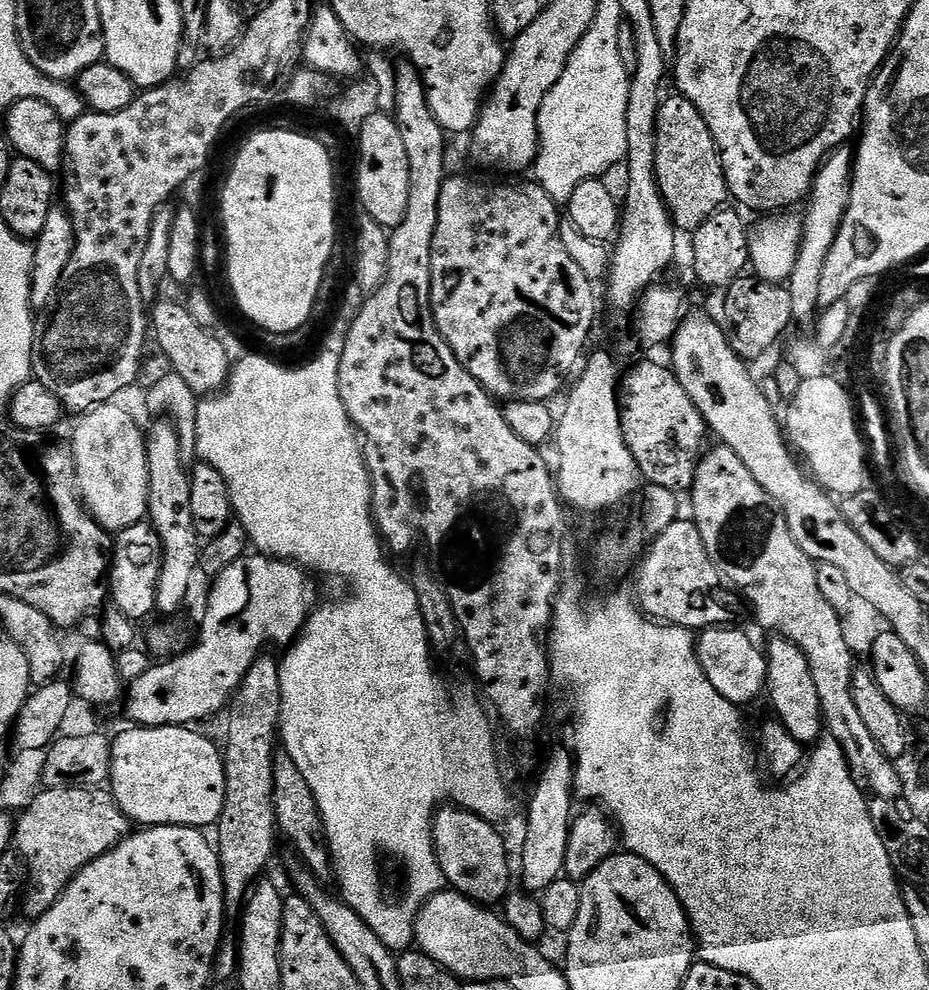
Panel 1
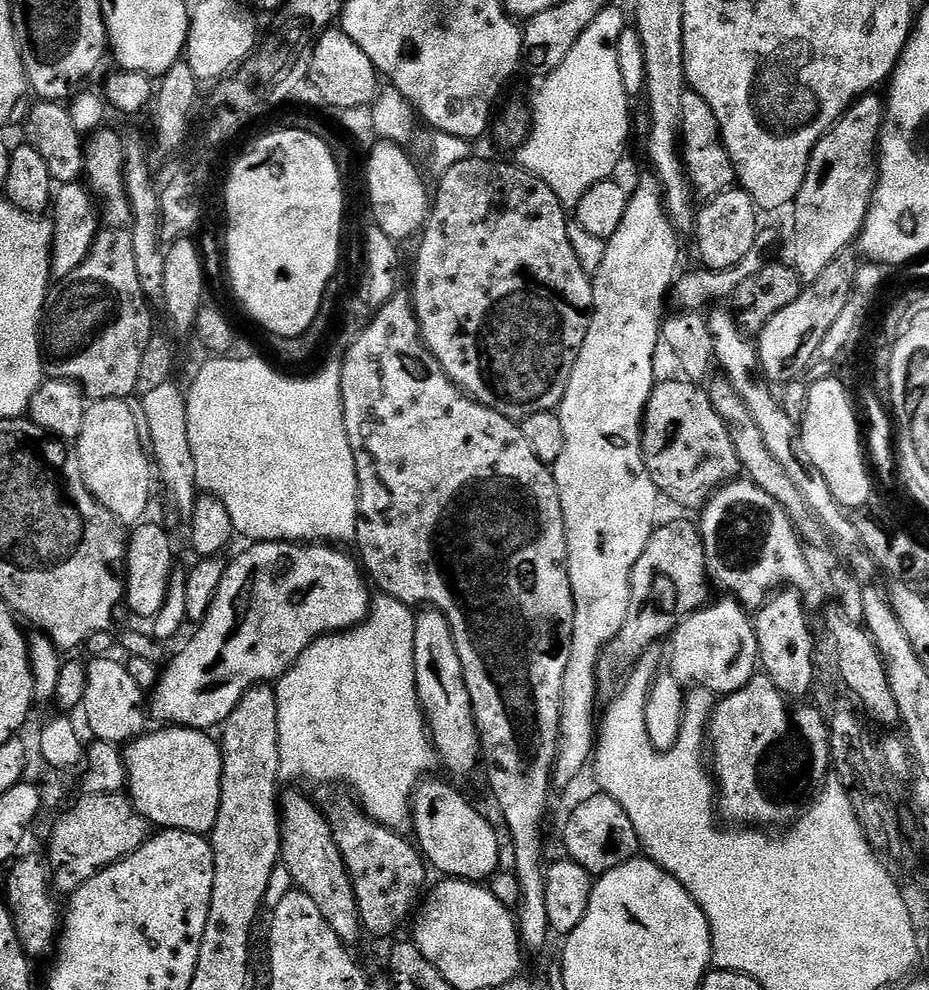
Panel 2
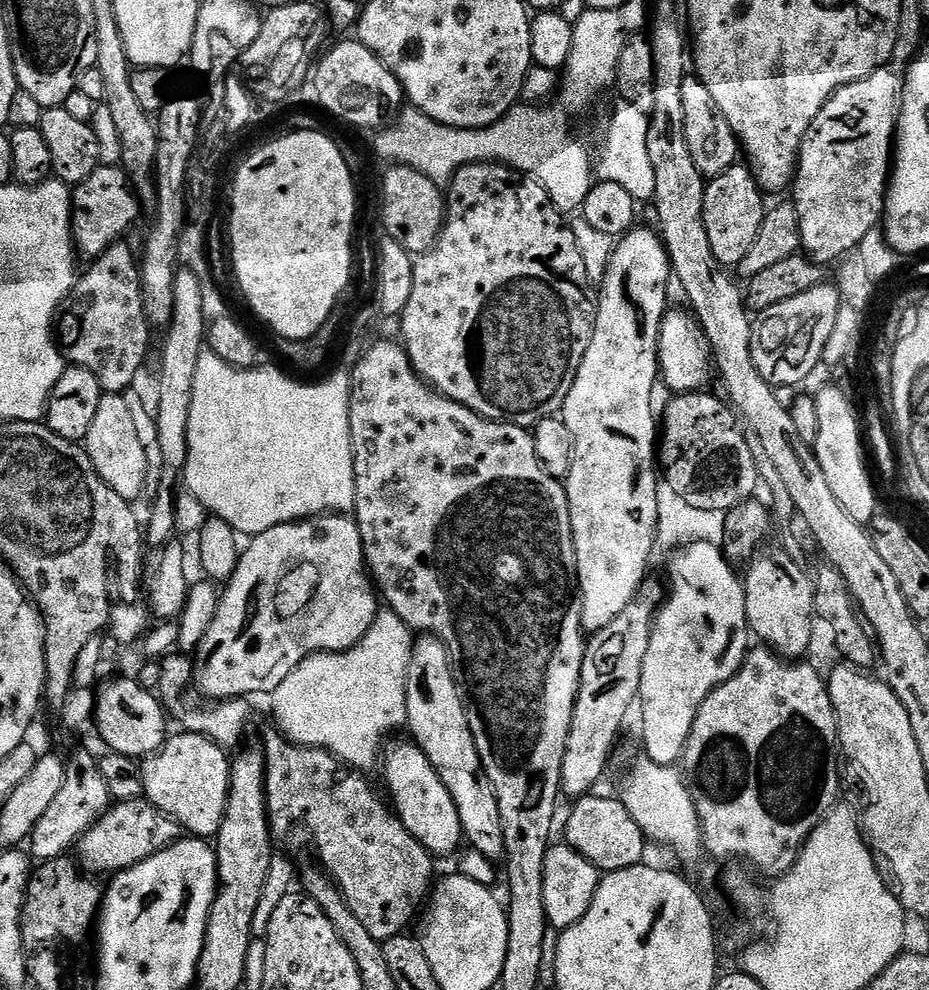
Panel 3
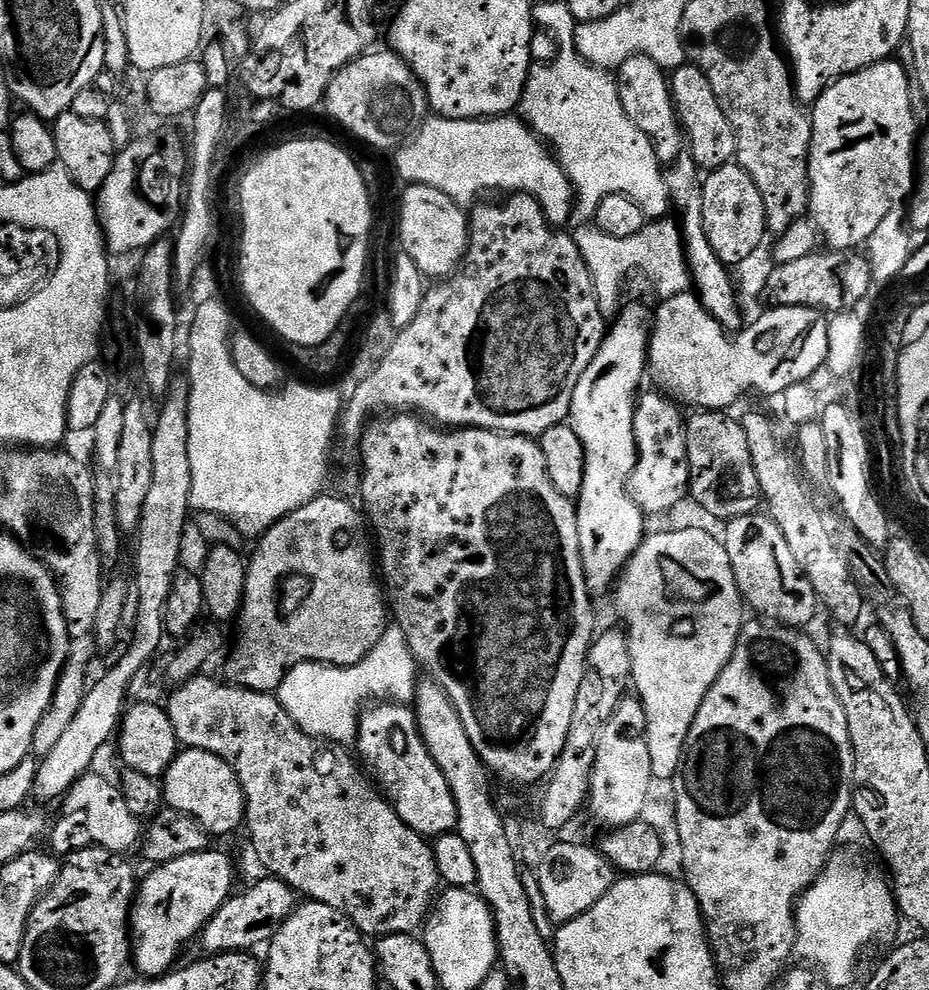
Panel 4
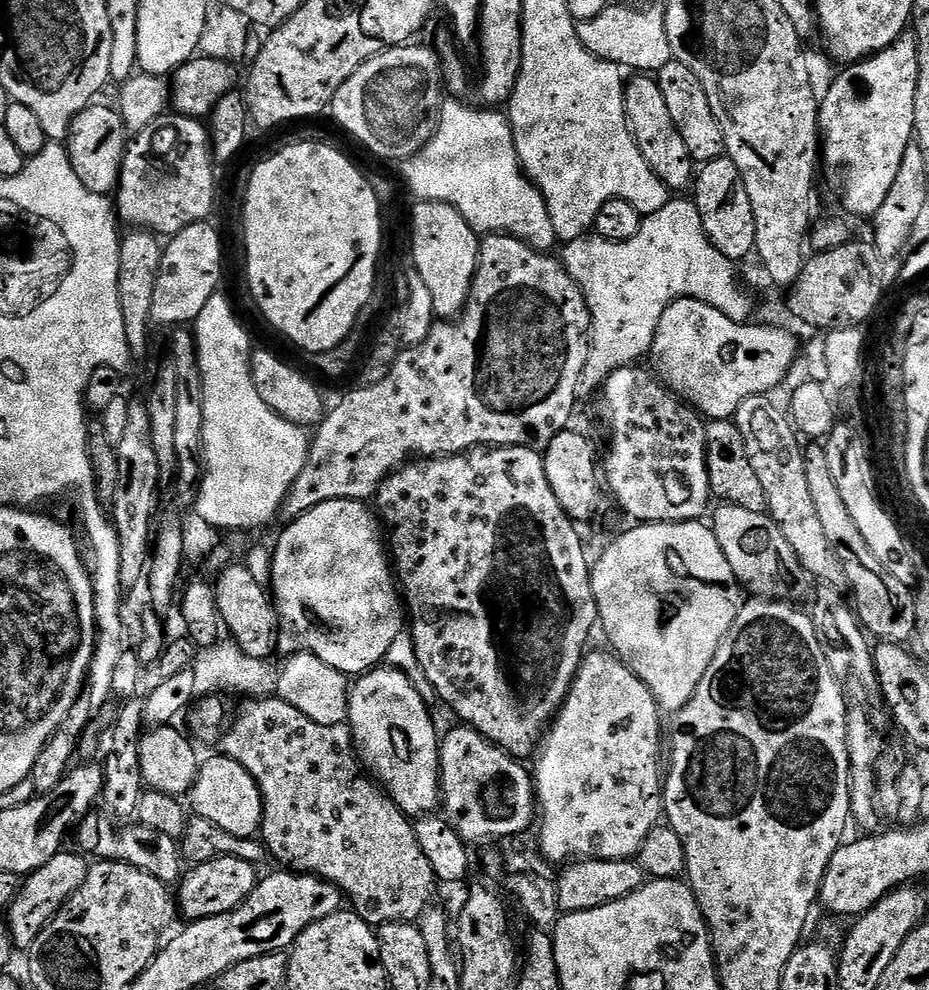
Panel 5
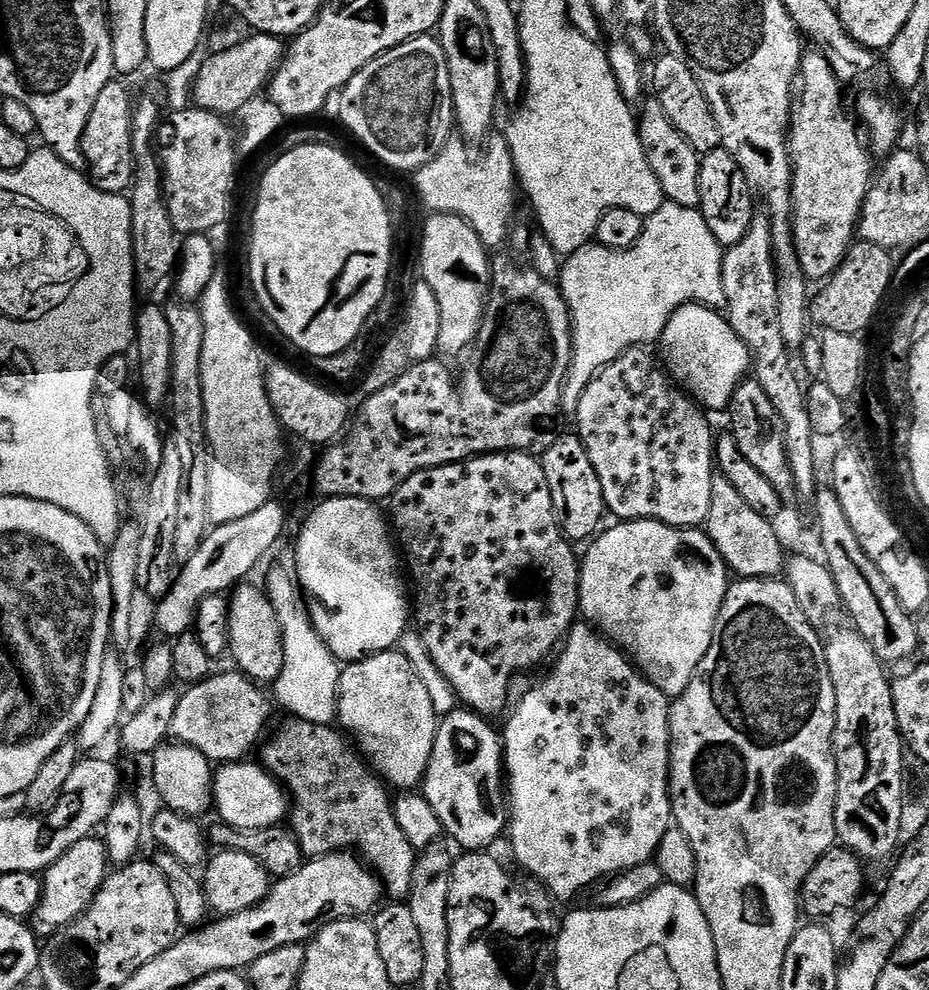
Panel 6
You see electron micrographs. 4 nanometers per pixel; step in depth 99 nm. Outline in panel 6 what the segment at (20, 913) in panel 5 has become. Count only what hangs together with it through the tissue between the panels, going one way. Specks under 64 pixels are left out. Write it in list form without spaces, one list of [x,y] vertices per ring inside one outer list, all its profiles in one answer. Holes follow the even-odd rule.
[[[89,838],[74,842],[58,862],[54,862],[43,873],[44,893],[40,905],[30,917],[30,927],[37,937],[47,938],[61,932],[67,924],[73,924],[92,904],[102,882],[108,877],[110,861],[103,839]]]

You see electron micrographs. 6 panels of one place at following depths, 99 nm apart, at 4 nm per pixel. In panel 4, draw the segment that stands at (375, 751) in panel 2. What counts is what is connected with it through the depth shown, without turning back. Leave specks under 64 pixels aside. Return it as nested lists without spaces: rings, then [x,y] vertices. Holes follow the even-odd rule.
[[[395,626],[384,629],[382,638],[362,658],[348,668],[322,664],[299,664],[286,674],[280,683],[280,705],[311,736],[331,740],[333,744],[351,745],[360,731],[360,717],[369,702],[391,702],[407,705],[416,699],[418,665],[412,657],[406,634]]]

